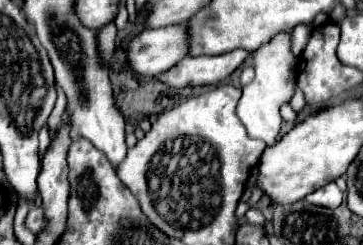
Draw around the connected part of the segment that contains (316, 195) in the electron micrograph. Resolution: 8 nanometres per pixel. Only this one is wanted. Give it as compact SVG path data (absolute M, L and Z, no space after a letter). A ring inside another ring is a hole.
M327 183L325 187L309 193L305 197L307 203L313 203L313 205L321 205L321 207L339 207L341 201L343 201L343 193L339 191L339 187L335 183Z

